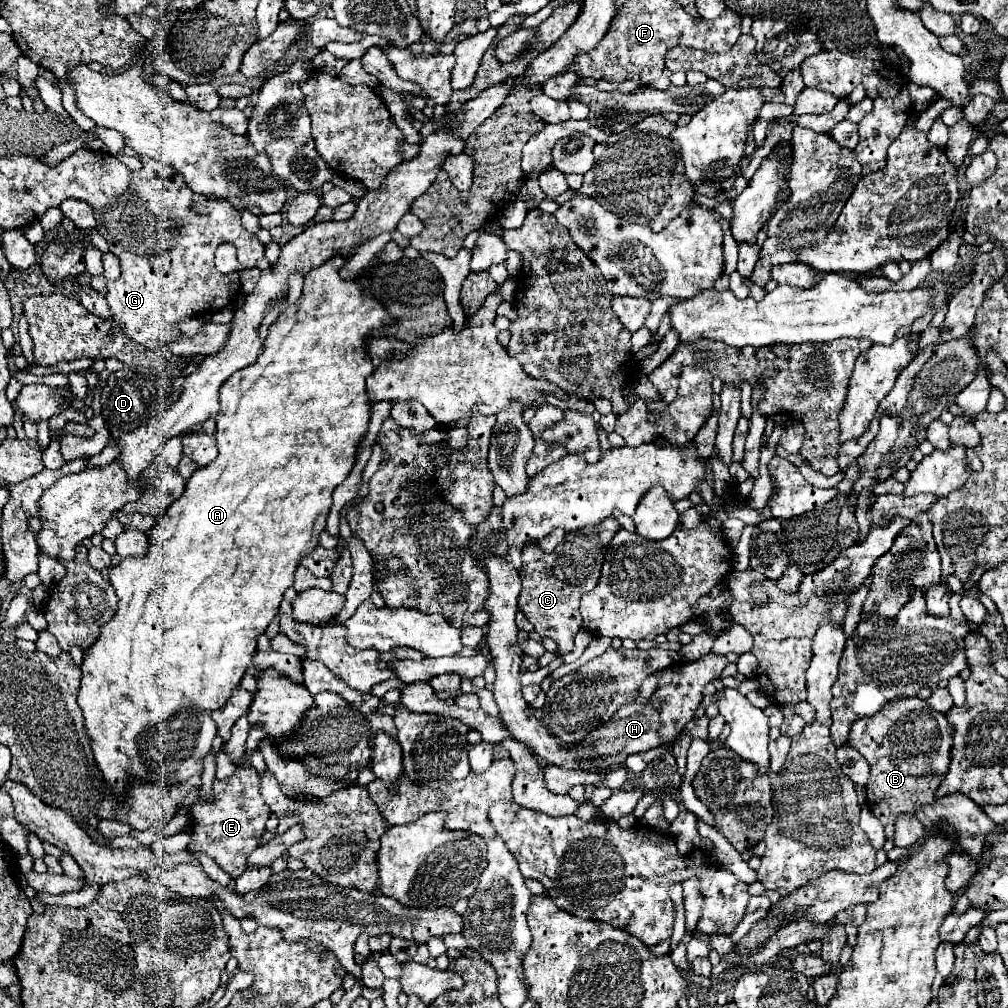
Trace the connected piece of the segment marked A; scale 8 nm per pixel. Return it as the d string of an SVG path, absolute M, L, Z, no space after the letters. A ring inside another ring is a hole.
M335 255L335 259L325 261L321 267L313 269L303 283L303 295L297 303L283 307L279 317L269 327L269 335L265 339L265 349L259 355L257 363L245 369L239 369L221 385L221 411L217 413L217 449L219 455L213 463L199 467L185 485L185 493L169 505L169 509L157 519L155 527L149 531L149 553L145 557L127 557L117 567L111 567L109 581L115 587L119 597L119 609L115 617L101 629L101 635L93 647L85 651L83 657L83 677L77 695L77 703L85 717L85 727L91 737L91 749L95 761L107 781L107 785L115 791L117 797L123 795L131 777L139 777L143 781L153 783L171 783L185 781L191 775L199 775L203 769L203 757L211 751L211 741L217 735L217 725L211 719L211 713L221 709L229 699L231 691L241 683L245 671L251 665L251 659L257 649L257 635L265 633L267 625L279 611L279 603L287 587L293 585L293 571L299 567L299 559L309 555L319 545L319 535L325 529L329 509L333 505L333 491L341 485L351 473L357 461L357 449L361 439L367 435L371 403L365 389L365 379L373 373L373 363L369 353L365 353L365 345L371 337L373 329L381 329L393 325L395 319L387 313L387 309L369 293L365 285L357 279L343 279L339 275L341 267L347 263L345 257Z

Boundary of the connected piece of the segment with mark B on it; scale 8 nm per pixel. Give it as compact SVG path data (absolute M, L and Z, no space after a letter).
M899 697L897 701L887 703L877 715L861 717L851 725L849 745L857 749L871 767L871 779L865 789L867 807L883 823L885 837L893 839L893 825L901 813L913 813L915 805L925 805L935 801L935 791L949 771L951 745L953 745L953 725L947 723L945 715L931 709L927 701L919 697Z

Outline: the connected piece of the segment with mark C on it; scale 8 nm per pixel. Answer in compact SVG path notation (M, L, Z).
M609 517L595 527L585 529L579 537L575 537L573 531L567 533L563 543L557 545L551 553L543 553L537 542L527 543L522 548L523 565L519 575L523 579L523 589L519 595L519 611L535 625L535 633L539 637L549 637L557 643L559 655L573 651L573 637L583 627L579 613L581 595L597 585L605 549L617 529L619 523Z

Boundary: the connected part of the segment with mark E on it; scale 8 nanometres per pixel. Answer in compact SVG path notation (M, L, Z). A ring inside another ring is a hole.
M245 759L235 763L235 773L223 781L213 781L211 799L195 799L191 805L191 825L193 841L191 849L209 855L223 871L233 879L241 877L245 871L245 859L259 845L259 839L265 831L265 821L271 815L269 805L261 799L261 779L259 773Z

